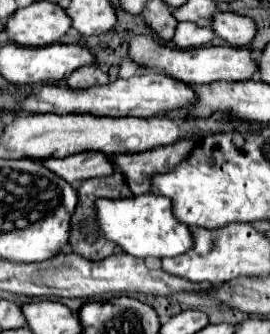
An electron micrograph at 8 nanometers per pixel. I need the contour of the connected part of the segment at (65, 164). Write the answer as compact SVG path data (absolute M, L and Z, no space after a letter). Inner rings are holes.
M85 151L79 155L69 155L63 159L45 159L41 161L43 167L59 175L61 179L67 179L67 183L79 183L89 177L105 177L111 175L111 163L107 163L107 155L97 151Z

